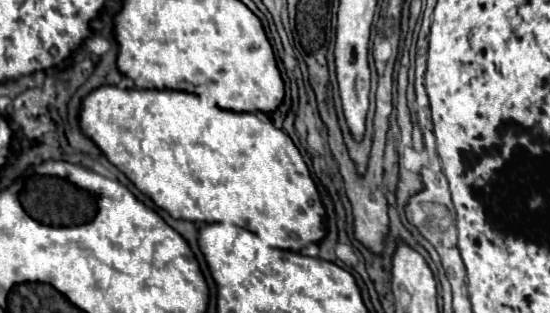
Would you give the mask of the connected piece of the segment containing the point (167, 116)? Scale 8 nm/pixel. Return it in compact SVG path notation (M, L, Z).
M104 85L82 101L80 127L142 193L174 219L206 223L205 227L216 223L240 227L256 233L266 245L286 251L304 249L326 237L322 223L326 209L298 147L284 131L262 123L252 113L224 111L184 91L128 91Z

